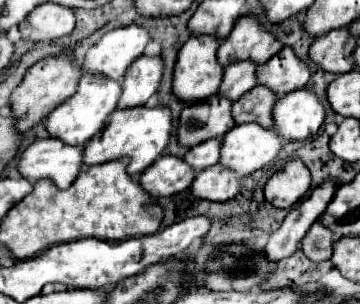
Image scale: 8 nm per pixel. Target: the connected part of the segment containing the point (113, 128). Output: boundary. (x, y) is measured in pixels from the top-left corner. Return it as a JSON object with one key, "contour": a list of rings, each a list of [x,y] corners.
{"contour":[[[139,106],[139,108],[115,110],[115,114],[111,114],[111,118],[107,120],[107,126],[101,130],[99,138],[95,136],[91,138],[91,142],[85,144],[83,166],[103,164],[107,160],[111,162],[127,156],[129,158],[127,174],[137,176],[161,156],[161,152],[169,144],[169,136],[171,136],[171,112],[163,106],[157,106],[157,108]]]}

